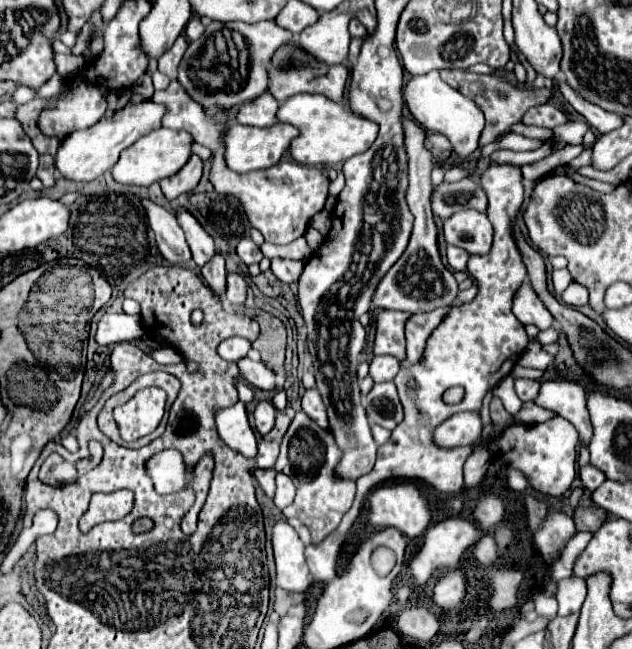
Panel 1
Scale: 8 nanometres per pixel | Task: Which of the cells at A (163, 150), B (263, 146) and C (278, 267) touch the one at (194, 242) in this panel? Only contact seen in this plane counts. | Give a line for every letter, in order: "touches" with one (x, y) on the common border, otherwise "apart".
A: apart
B: apart
C: apart

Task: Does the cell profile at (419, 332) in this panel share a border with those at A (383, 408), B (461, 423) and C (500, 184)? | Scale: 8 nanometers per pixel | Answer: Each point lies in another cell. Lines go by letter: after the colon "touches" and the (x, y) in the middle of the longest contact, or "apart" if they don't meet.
A: apart
B: apart
C: touches (428, 339)

